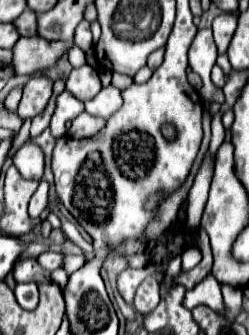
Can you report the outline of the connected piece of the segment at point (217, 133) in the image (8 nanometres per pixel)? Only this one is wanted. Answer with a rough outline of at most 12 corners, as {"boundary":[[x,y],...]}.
{"boundary":[[218,112],[212,118],[210,156],[216,158],[216,150],[224,142],[224,126]]}

